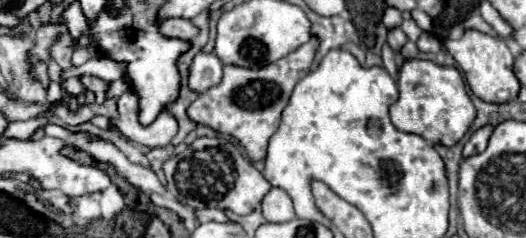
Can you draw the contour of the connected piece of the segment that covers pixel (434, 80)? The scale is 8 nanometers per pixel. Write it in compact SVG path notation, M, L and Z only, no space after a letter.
M406 59L398 71L398 93L398 101L390 107L394 127L432 143L446 147L456 145L476 117L476 109L456 67L442 67L424 59Z

